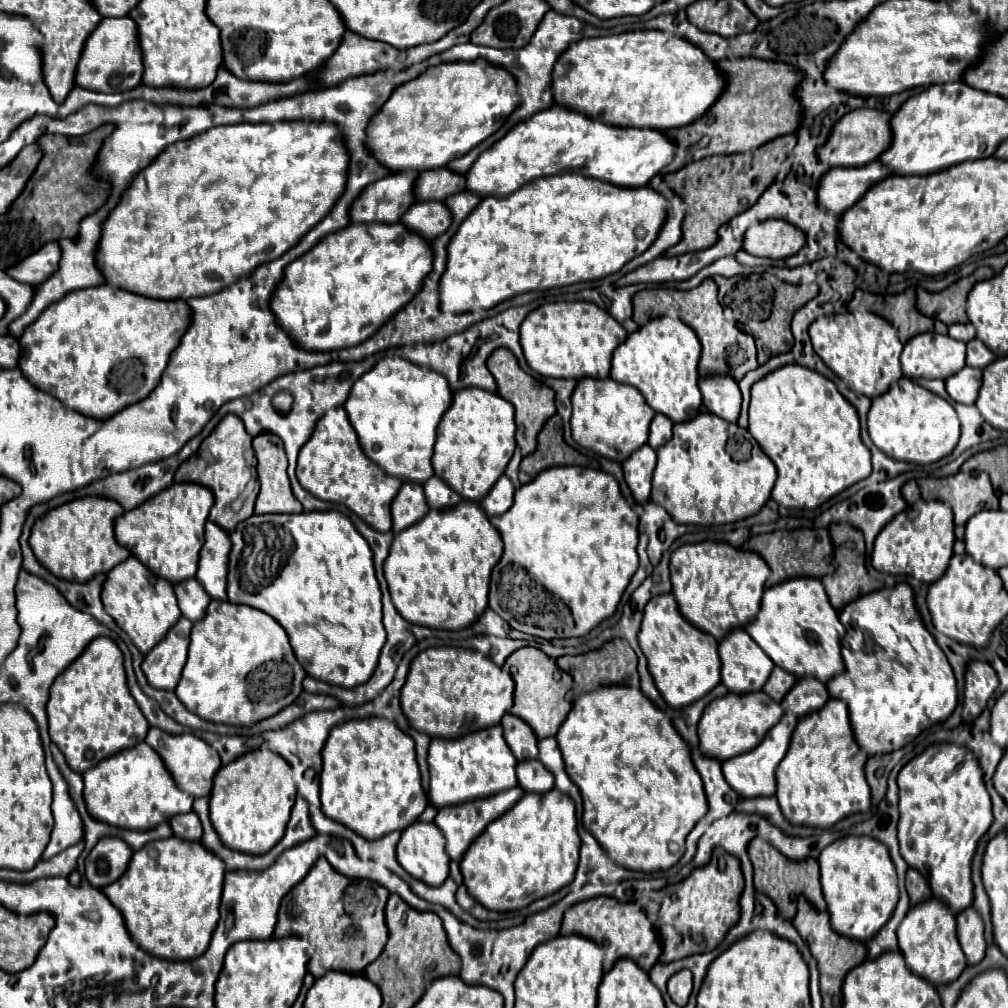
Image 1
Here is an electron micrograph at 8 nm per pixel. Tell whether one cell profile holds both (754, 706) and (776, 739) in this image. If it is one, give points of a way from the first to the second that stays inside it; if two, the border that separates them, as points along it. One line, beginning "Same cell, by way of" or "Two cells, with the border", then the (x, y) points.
Two cells, with the border (722, 762), (738, 758), (739, 755), (755, 750), (755, 747), (758, 747), (759, 743), (766, 739), (767, 733), (777, 723), (780, 723), (784, 714)

